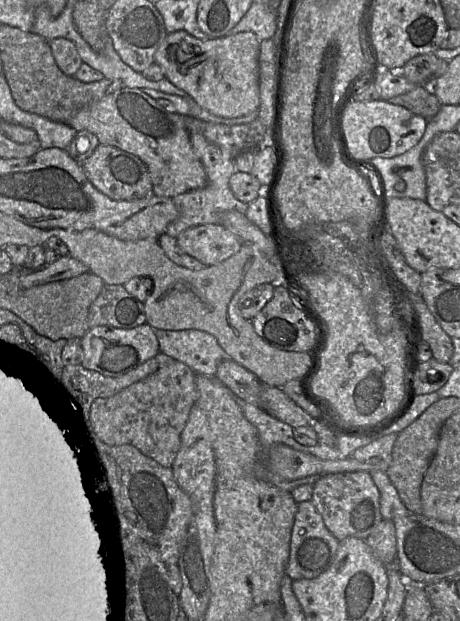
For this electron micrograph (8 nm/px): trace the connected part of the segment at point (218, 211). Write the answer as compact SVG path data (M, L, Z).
M190 133L191 144L194 153L201 161L207 175L207 185L204 188L191 190L172 197L179 216L171 222L166 233L177 238L178 235L188 228L203 224L220 224L221 214L227 211L236 210L246 214L248 204L238 200L229 186L229 180L235 172L233 159L224 155L219 147L208 142L201 133Z

